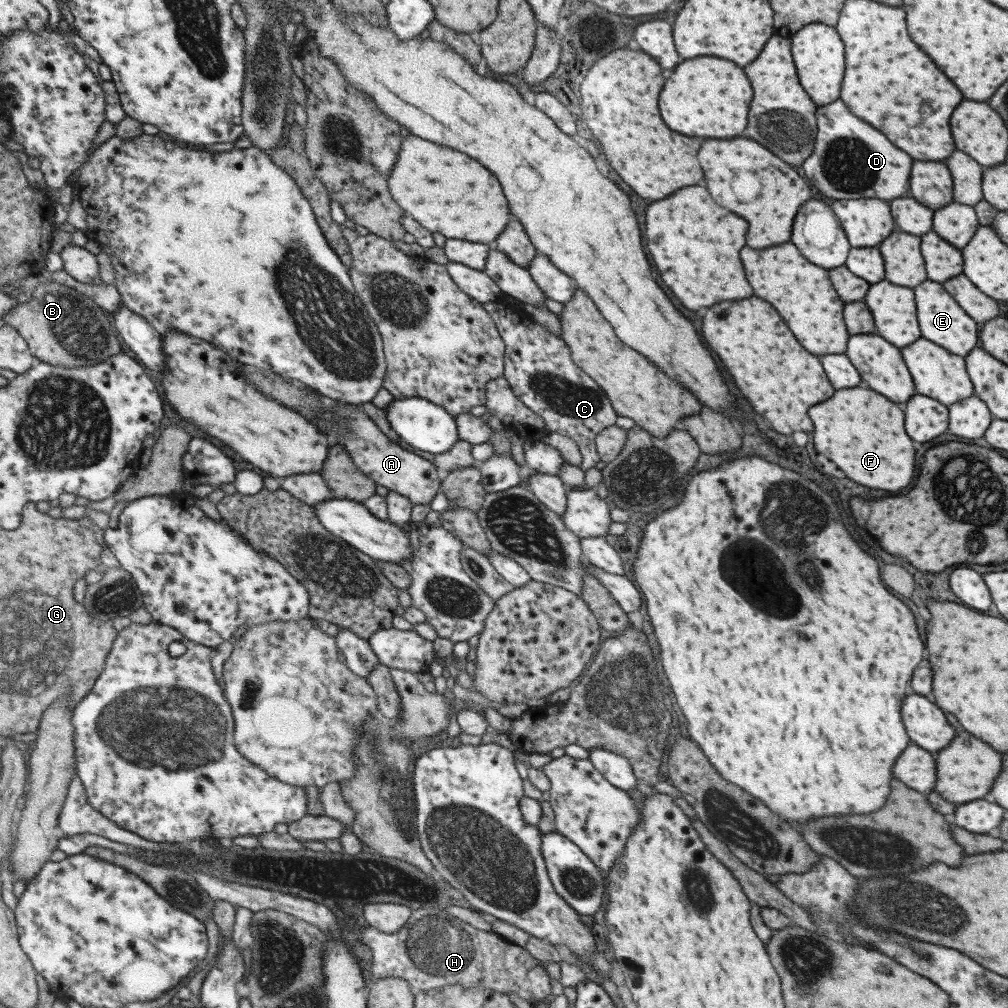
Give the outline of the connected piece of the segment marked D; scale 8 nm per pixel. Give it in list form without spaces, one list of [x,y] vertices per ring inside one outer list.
[[[841,100],[819,106],[814,117],[817,120],[815,146],[812,144],[812,152],[801,170],[821,194],[831,196],[833,200],[856,199],[859,196],[893,200],[907,192],[911,158],[895,148],[881,132],[851,116]]]

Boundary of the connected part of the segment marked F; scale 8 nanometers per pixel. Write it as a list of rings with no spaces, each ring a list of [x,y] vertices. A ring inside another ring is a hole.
[[[855,386],[837,390],[829,400],[811,406],[807,412],[813,422],[811,442],[815,446],[815,452],[827,456],[849,480],[867,488],[889,490],[889,492],[901,490],[907,484],[911,484],[915,470],[915,458],[911,446],[913,442],[905,436],[903,412],[893,402],[867,388]],[[863,422],[869,422],[873,426],[867,424],[863,426]]]

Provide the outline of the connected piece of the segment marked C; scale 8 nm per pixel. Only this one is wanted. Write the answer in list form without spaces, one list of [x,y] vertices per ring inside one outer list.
[[[493,300],[482,303],[482,305],[495,323],[499,336],[504,342],[502,377],[507,381],[515,398],[518,398],[529,410],[537,414],[549,432],[571,438],[577,445],[582,458],[582,463],[578,467],[582,471],[592,469],[599,461],[594,445],[595,435],[605,427],[613,425],[617,417],[617,413],[612,409],[605,393],[571,360],[567,345],[558,336],[552,335],[545,326],[539,326],[529,318],[527,318],[527,326],[525,326],[525,322],[521,326],[519,312],[503,302]]]

